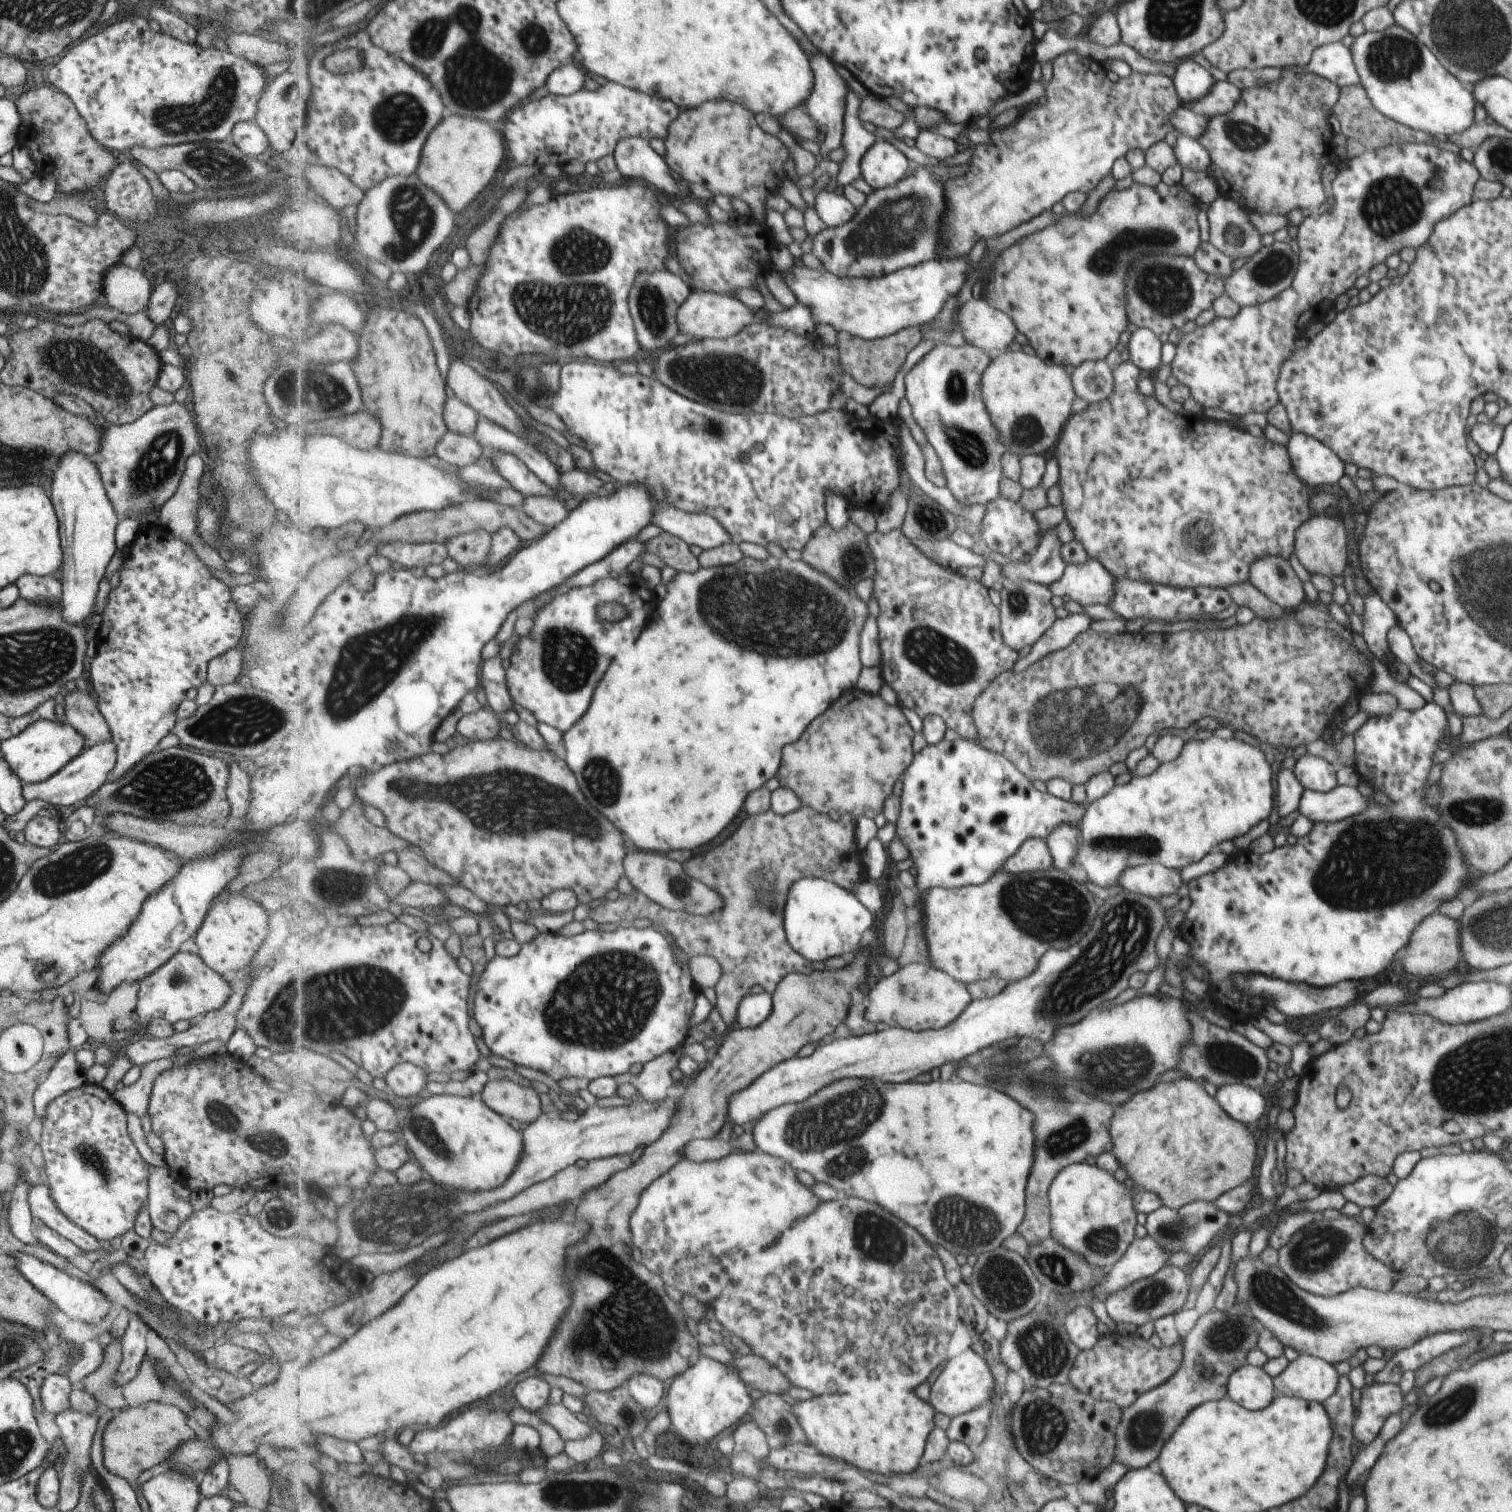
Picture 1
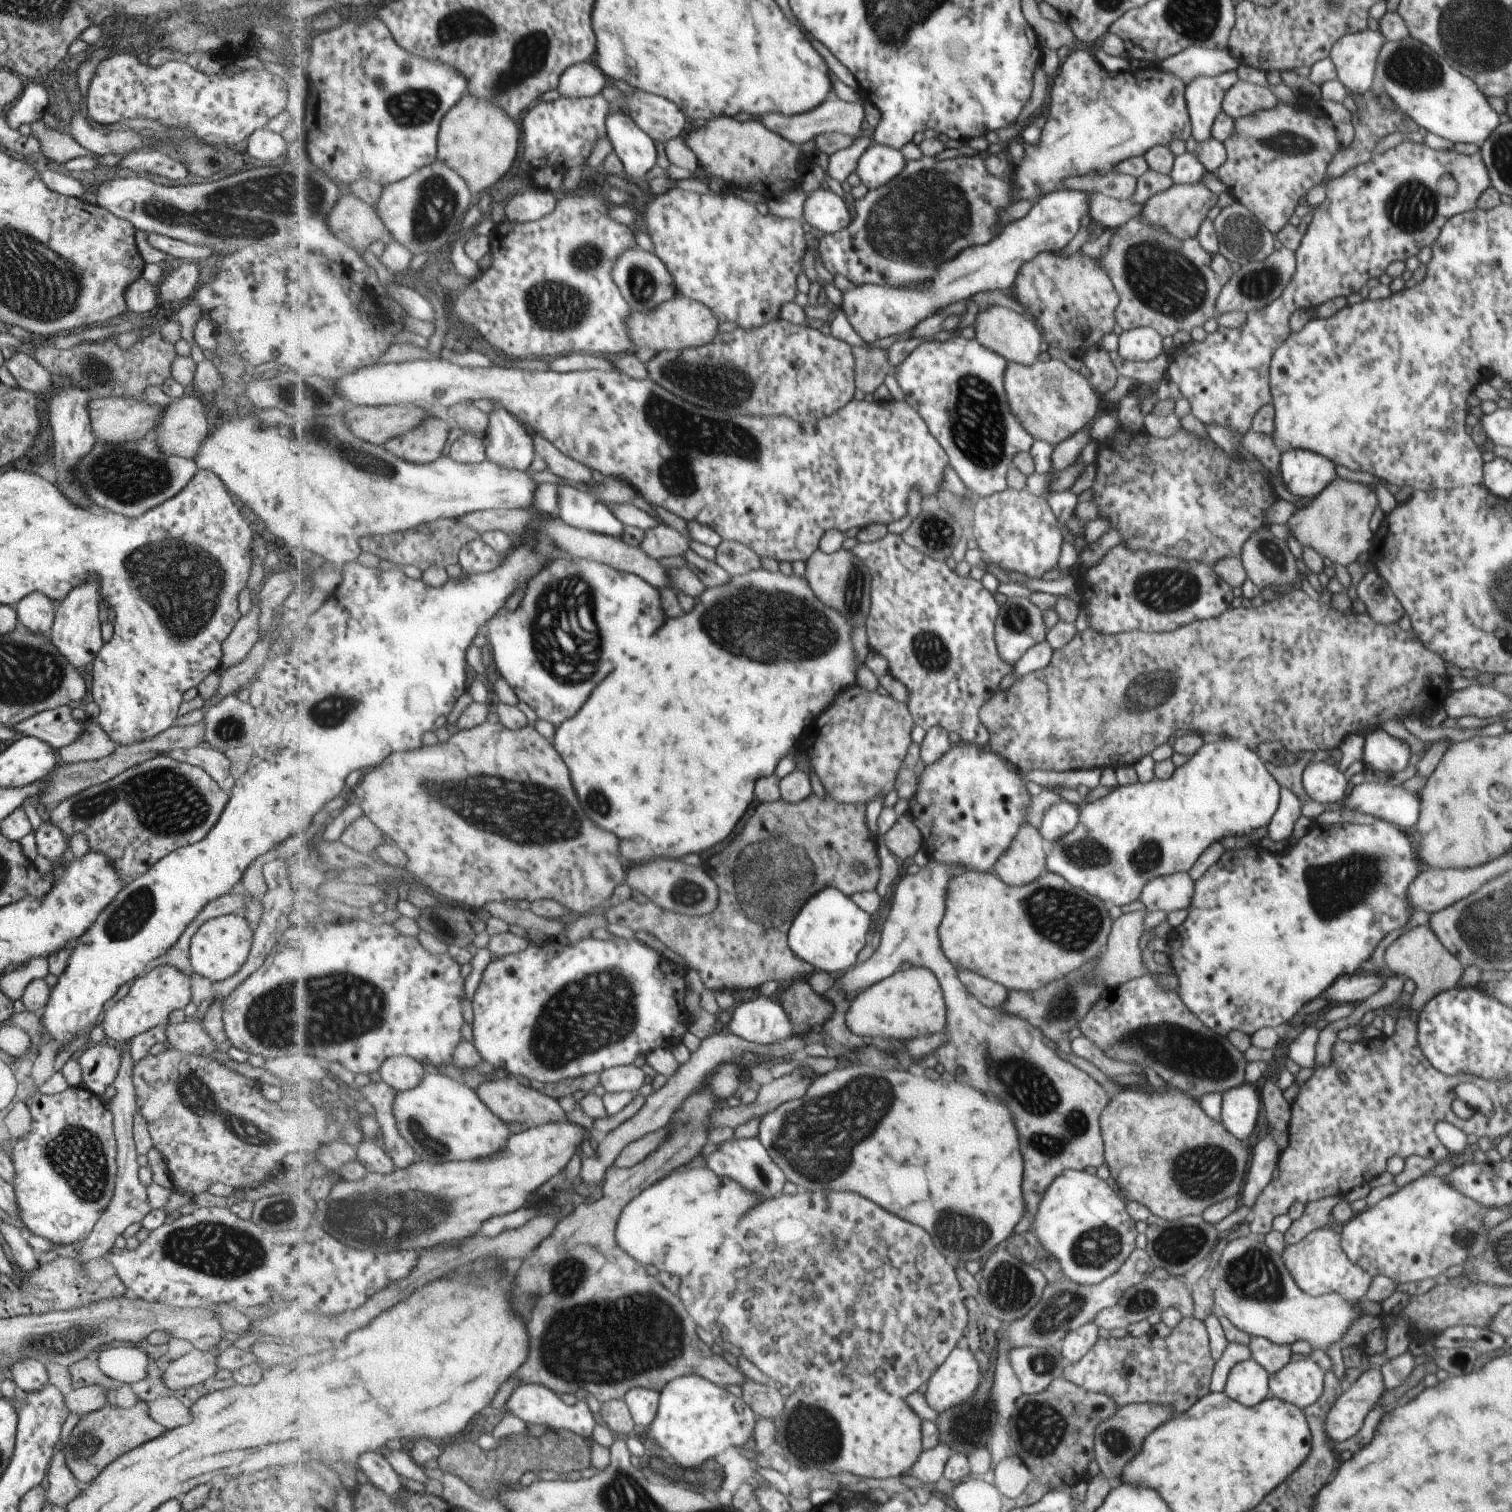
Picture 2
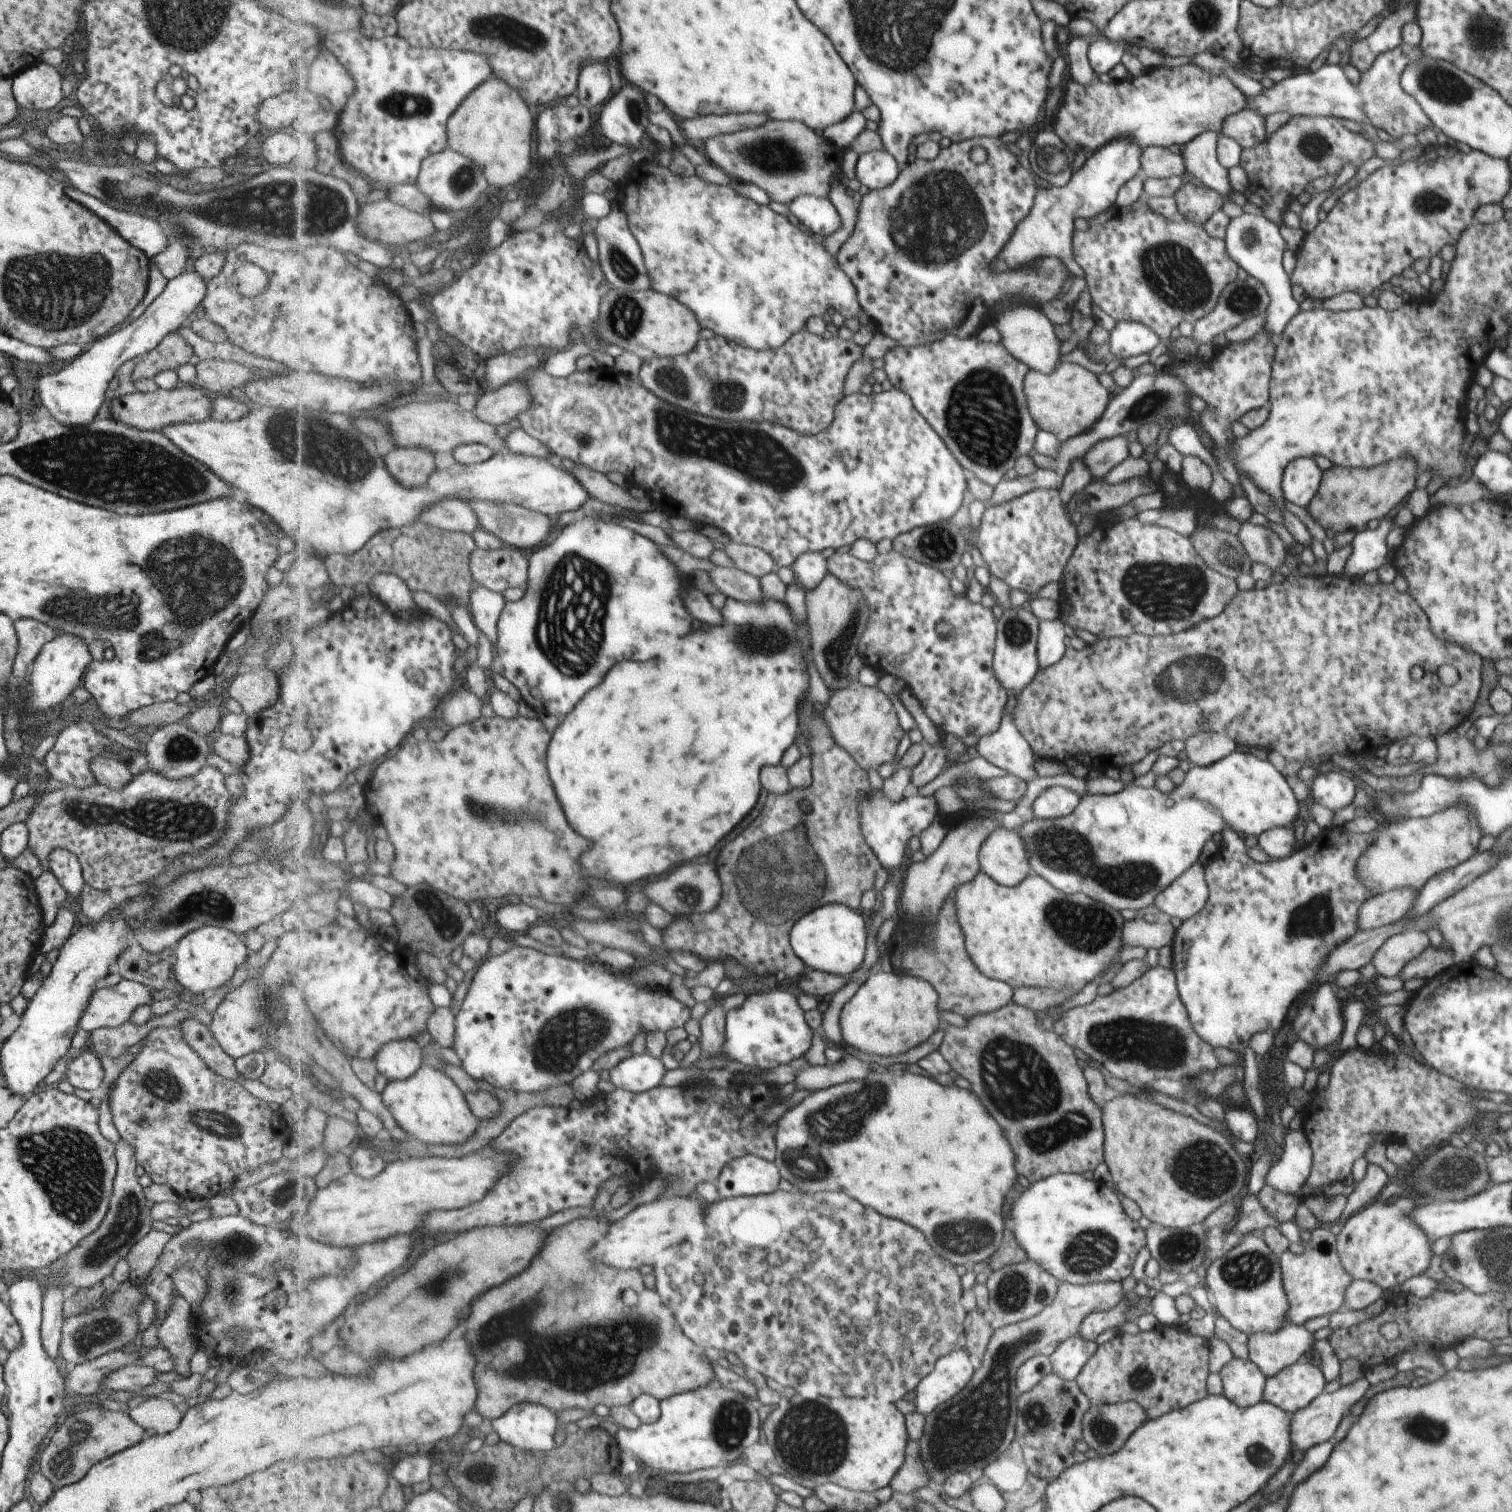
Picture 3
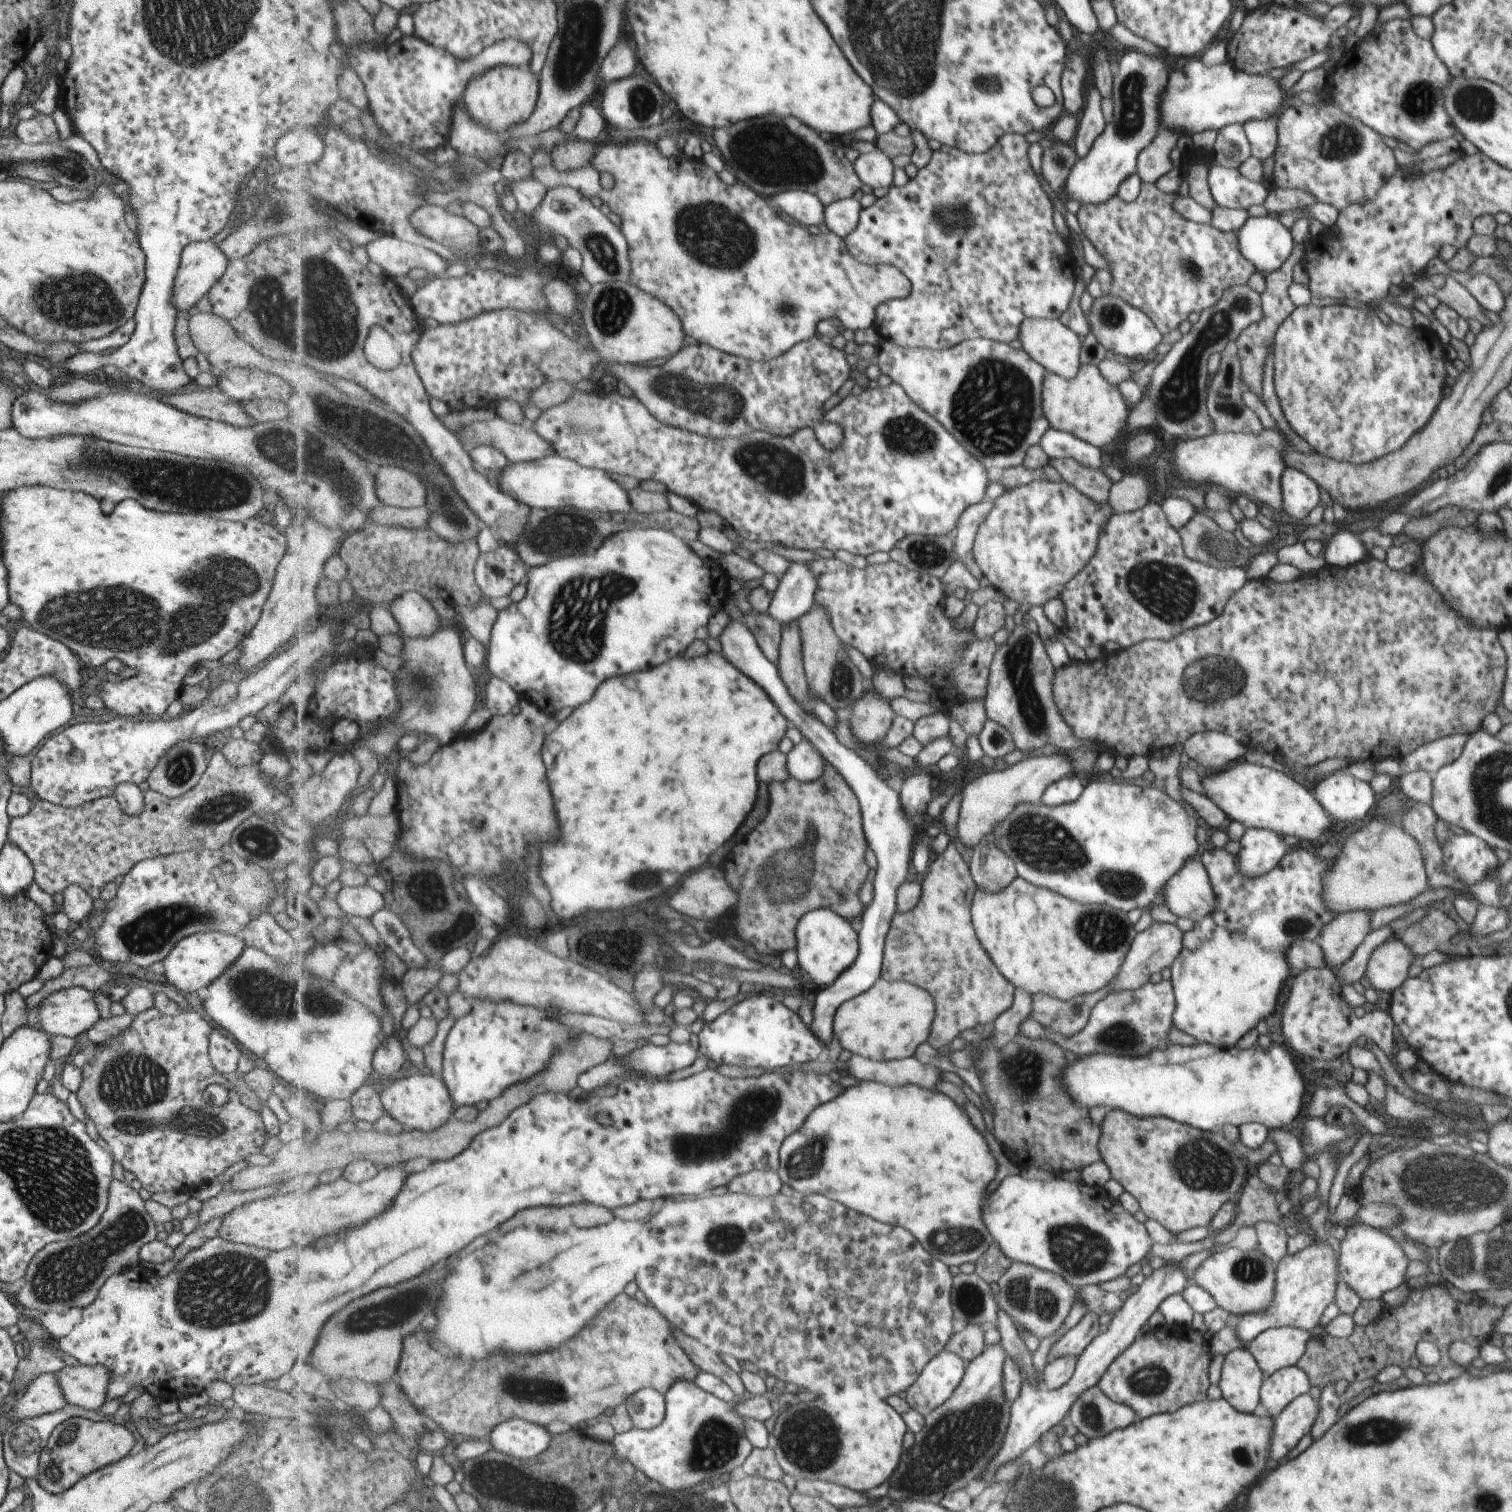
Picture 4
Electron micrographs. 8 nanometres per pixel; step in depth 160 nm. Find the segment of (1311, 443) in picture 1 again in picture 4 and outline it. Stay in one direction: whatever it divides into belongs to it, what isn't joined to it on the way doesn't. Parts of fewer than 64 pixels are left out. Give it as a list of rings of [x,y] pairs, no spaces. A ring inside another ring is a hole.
[[[1287,466],[1281,478],[1282,505],[1279,510],[1303,521],[1305,514],[1320,504],[1321,496],[1313,481],[1304,471]]]

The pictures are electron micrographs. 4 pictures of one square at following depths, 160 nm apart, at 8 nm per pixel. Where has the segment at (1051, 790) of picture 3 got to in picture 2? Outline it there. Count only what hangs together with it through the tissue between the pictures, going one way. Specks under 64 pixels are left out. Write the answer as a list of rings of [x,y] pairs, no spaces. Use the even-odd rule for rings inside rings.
[[[1064,799],[1051,805],[1041,814],[1037,828],[1044,843],[1057,842],[1061,836],[1071,832],[1078,822],[1078,807]]]

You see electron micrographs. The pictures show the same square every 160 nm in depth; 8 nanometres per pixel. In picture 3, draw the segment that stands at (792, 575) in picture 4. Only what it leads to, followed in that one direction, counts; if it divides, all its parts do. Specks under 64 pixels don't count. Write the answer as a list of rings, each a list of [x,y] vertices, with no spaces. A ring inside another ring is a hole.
[[[822,551],[802,554],[792,566],[795,580],[800,582],[807,592],[815,588],[828,573],[828,560]]]

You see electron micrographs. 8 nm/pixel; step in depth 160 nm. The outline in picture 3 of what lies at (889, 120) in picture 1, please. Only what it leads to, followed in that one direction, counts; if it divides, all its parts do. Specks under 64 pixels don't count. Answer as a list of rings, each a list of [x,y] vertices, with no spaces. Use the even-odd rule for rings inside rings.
[[[769,114],[707,115],[696,119],[678,120],[678,125],[679,130],[682,129],[689,140],[700,140],[704,143],[717,135],[729,135],[743,129],[762,127],[772,120]]]

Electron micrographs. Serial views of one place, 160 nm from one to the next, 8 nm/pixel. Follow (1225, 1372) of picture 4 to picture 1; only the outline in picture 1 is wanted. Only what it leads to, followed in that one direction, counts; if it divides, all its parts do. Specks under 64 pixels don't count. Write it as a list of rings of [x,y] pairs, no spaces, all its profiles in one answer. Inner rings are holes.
[[[1251,1364],[1235,1369],[1226,1382],[1226,1396],[1239,1406],[1256,1411],[1265,1409],[1273,1398],[1271,1378]]]

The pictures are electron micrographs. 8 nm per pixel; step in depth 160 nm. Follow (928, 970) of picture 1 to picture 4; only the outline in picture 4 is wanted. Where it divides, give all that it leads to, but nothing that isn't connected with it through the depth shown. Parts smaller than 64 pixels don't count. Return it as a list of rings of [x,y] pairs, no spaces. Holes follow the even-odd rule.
[[[881,976],[872,987],[844,1002],[834,1018],[834,1036],[843,1049],[874,1061],[915,1057],[917,1048],[928,1042],[936,1017],[936,1000],[924,988],[895,982]]]

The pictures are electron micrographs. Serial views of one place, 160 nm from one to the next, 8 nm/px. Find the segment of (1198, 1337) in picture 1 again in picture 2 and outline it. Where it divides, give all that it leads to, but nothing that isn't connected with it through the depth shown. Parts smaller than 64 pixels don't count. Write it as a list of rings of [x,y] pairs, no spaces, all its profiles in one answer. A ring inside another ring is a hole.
[[[1134,1403],[1117,1407],[1109,1418],[1101,1420],[1093,1430],[1093,1456],[1099,1472],[1114,1485],[1119,1474],[1122,1474],[1123,1466],[1137,1456],[1146,1437],[1153,1430],[1170,1421],[1172,1413],[1173,1411],[1167,1406],[1159,1406],[1159,1404]]]

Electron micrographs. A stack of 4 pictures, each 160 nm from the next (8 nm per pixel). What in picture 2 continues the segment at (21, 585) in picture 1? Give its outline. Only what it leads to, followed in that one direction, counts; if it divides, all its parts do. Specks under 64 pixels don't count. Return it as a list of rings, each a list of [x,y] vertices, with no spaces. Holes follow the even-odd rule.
[[[39,593],[27,594],[13,606],[18,624],[35,634],[48,635],[54,622],[55,603]]]

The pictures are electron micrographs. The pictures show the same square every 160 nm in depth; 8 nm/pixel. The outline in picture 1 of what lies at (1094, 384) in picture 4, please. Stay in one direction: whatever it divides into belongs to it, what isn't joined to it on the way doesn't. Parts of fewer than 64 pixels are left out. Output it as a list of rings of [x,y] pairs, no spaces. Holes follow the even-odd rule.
[[[1026,348],[999,353],[984,370],[978,388],[994,426],[1001,431],[1001,440],[1005,440],[1005,453],[1020,456],[1023,454],[1043,456],[1043,452],[1053,446],[1055,438],[1061,436],[1063,420],[1065,418],[1069,420],[1071,400],[1075,396],[1069,376],[1063,374],[1061,366],[1044,363]]]

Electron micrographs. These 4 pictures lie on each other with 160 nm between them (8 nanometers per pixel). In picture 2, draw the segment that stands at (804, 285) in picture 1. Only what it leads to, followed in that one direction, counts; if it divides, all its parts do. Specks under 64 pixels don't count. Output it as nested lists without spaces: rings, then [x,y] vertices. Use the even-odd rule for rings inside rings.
[[[1056,188],[1051,193],[1039,198],[1039,201],[1033,202],[1029,212],[1023,218],[1009,222],[994,241],[991,240],[991,242],[981,244],[981,246],[971,246],[971,248],[959,252],[959,256],[953,262],[945,264],[927,282],[923,282],[919,286],[899,286],[899,288],[897,286],[879,286],[877,284],[857,286],[853,290],[845,292],[842,296],[842,310],[859,337],[867,343],[873,343],[879,342],[883,338],[889,338],[889,336],[895,336],[895,334],[909,332],[919,322],[939,314],[943,308],[947,308],[947,306],[955,302],[964,302],[978,292],[988,290],[1006,292],[1014,284],[1014,280],[1023,265],[1033,260],[1038,254],[1045,254],[1046,252],[1053,254],[1053,252],[1057,252],[1067,245],[1079,230],[1080,220],[1083,217],[1090,216],[1090,206],[1091,194],[1079,190]]]

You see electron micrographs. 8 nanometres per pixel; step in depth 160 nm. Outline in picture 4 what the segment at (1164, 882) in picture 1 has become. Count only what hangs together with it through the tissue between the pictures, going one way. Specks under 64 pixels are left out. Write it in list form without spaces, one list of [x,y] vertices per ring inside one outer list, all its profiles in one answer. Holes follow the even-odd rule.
[[[1191,859],[1162,891],[1164,905],[1171,914],[1198,921],[1216,908],[1216,896],[1200,859]]]

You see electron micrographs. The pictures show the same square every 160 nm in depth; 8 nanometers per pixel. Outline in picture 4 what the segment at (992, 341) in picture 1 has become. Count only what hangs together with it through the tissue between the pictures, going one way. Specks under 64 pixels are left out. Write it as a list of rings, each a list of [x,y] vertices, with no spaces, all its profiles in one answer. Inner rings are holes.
[[[1030,318],[1023,320],[1019,326],[1020,349],[1023,349],[1029,357],[1031,357],[1039,366],[1045,368],[1046,373],[1059,375],[1062,379],[1073,378],[1078,372],[1077,366],[1081,366],[1079,362],[1079,349],[1081,344],[1077,340],[1077,336],[1067,330],[1058,319],[1046,318]]]

